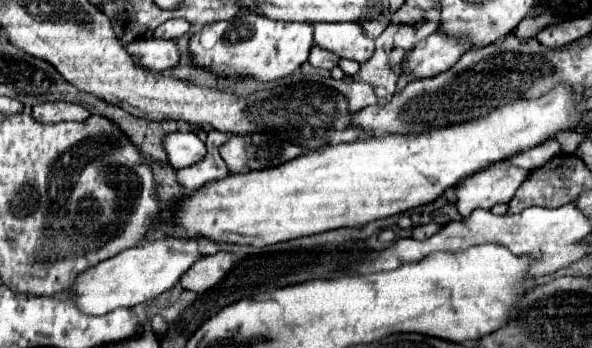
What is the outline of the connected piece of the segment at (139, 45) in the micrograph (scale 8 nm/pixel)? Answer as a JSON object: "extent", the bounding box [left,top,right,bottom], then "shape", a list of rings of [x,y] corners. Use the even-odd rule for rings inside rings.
{"extent":[126,39,178,73],"shape":[[[136,39],[126,45],[128,55],[144,69],[170,73],[178,59],[178,47],[174,41],[162,41],[162,39]]]}

